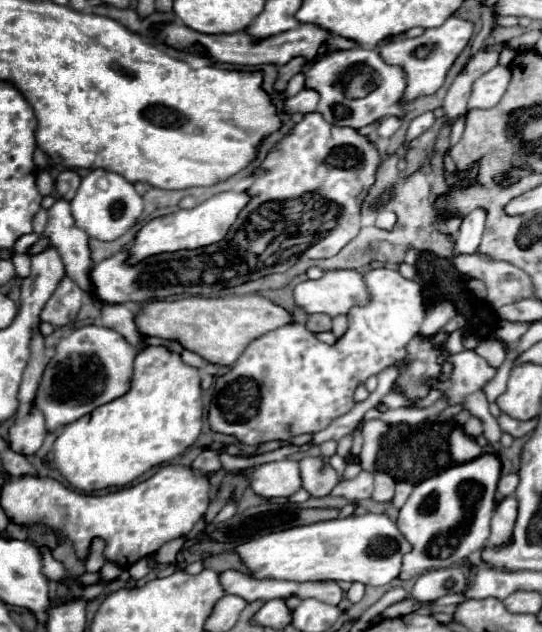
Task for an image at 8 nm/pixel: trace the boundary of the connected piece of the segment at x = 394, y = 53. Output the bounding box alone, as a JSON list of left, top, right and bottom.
[378,17,472,103]

